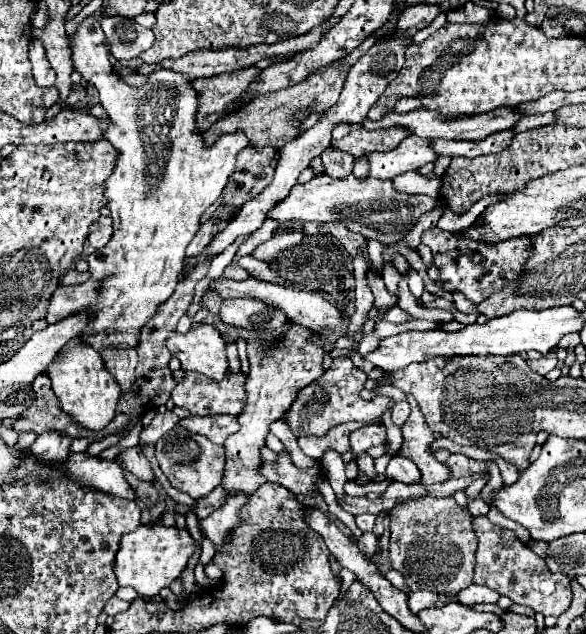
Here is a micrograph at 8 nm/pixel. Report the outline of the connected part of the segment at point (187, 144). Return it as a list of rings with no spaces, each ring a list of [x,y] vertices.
[[[87,17],[73,39],[73,67],[83,75],[85,81],[97,87],[101,105],[109,119],[109,129],[103,133],[103,139],[113,143],[113,147],[119,151],[113,173],[105,183],[105,195],[109,199],[107,205],[113,219],[113,239],[103,249],[93,251],[87,257],[91,271],[91,279],[87,283],[79,287],[57,287],[45,317],[49,324],[53,324],[61,321],[65,315],[73,315],[73,311],[81,311],[81,307],[97,307],[97,323],[93,323],[89,331],[81,333],[85,343],[91,343],[97,351],[105,345],[117,345],[125,349],[137,345],[137,331],[141,331],[141,325],[145,325],[157,307],[169,299],[169,295],[175,291],[175,285],[179,283],[185,249],[199,231],[201,213],[221,197],[229,177],[235,171],[237,153],[251,145],[243,131],[225,133],[217,137],[213,145],[207,145],[205,137],[197,131],[195,115],[199,109],[199,93],[193,89],[193,81],[187,79],[187,75],[181,71],[157,69],[145,75],[147,83],[143,87],[131,87],[121,79],[121,75],[113,73],[107,49],[103,47],[103,39],[105,35],[99,19]]]

